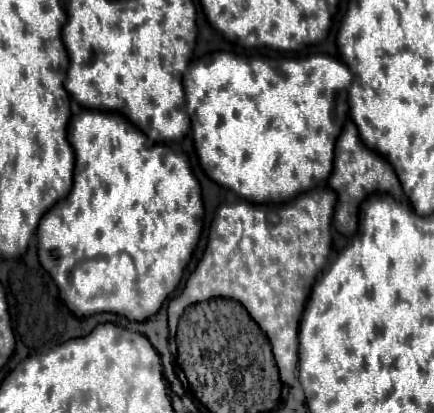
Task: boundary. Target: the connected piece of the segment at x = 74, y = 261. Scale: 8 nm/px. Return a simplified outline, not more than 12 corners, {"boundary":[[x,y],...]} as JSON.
{"boundary":[[68,125],[38,257],[78,319],[146,321],[202,231],[188,157]]}

